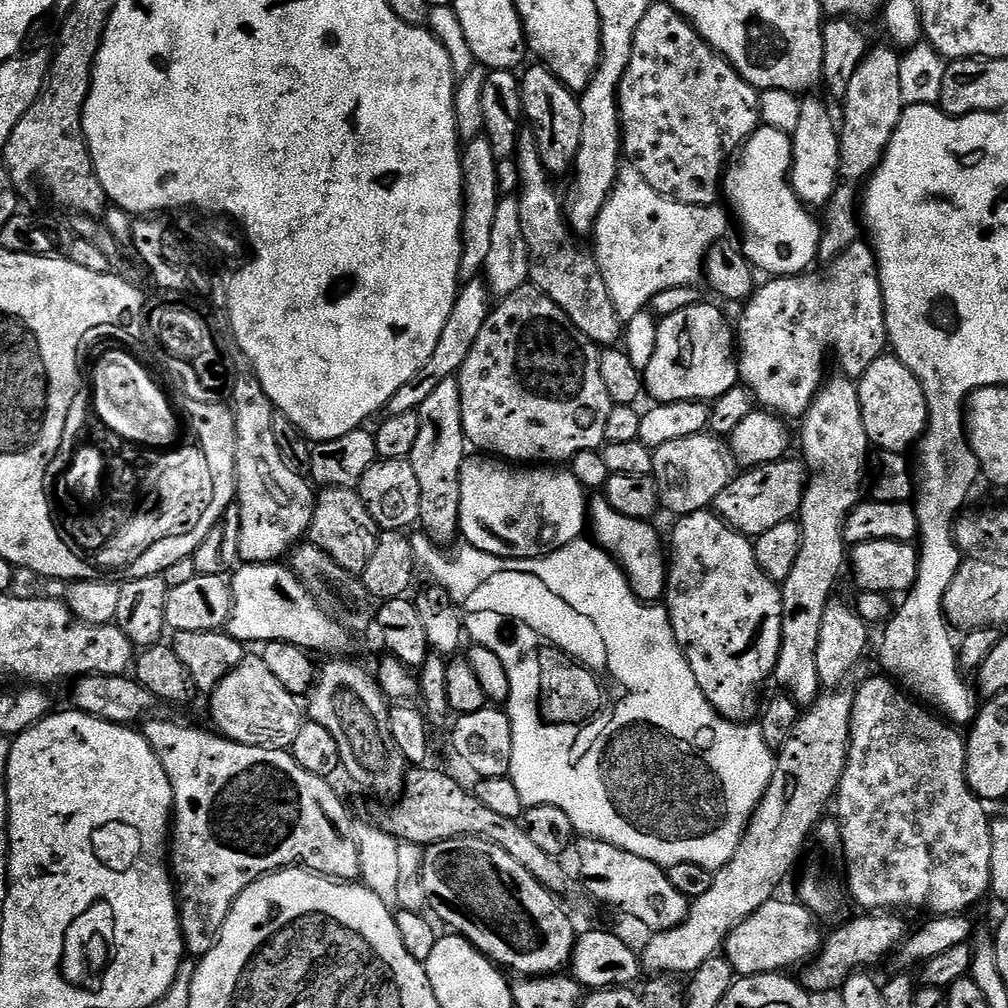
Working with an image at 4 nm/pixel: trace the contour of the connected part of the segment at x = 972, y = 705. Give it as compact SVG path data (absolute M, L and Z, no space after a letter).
M943 599L902 601L893 611L891 620L883 625L882 632L884 641L880 644L880 664L885 669L881 669L913 697L947 717L953 725L971 725L976 718L978 703L967 682L960 677L958 648L954 640L952 644L954 632L944 615Z

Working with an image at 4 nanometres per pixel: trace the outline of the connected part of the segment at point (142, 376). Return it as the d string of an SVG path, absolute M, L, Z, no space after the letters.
M127 351L116 356L116 360L104 360L104 364L96 368L96 386L102 390L104 413L113 432L126 436L134 445L144 444L148 450L155 444L168 444L168 440L177 440L174 428L178 424L167 394L158 385L151 384L151 374Z

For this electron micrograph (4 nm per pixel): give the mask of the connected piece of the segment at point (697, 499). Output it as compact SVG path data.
M701 434L682 438L678 442L666 442L666 446L654 449L652 457L652 475L660 486L663 511L673 512L676 518L711 509L718 494L722 494L722 490L726 490L734 478L732 449L715 434Z

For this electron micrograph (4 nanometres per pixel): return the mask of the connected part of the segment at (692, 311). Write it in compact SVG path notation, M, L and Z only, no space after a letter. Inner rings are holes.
M701 302L663 317L656 330L654 358L650 358L650 366L643 369L643 374L647 395L661 404L683 400L711 402L737 387L738 352L735 347L728 348L728 324L723 314L714 305Z

